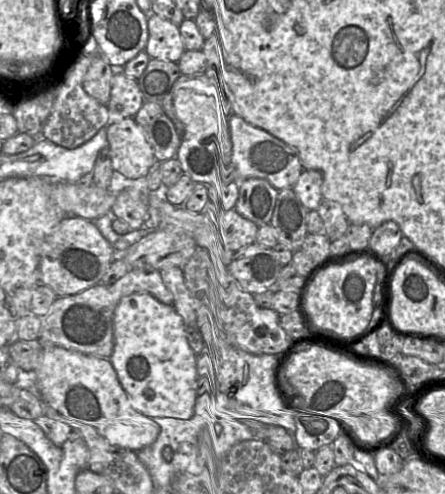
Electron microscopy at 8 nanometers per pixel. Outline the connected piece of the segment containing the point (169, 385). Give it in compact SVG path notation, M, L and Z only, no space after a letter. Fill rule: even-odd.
M132 294L117 304L113 319L113 352L109 360L132 406L144 416L189 419L194 415L198 397L195 354L186 338L186 327L173 305L159 302L149 294Z

